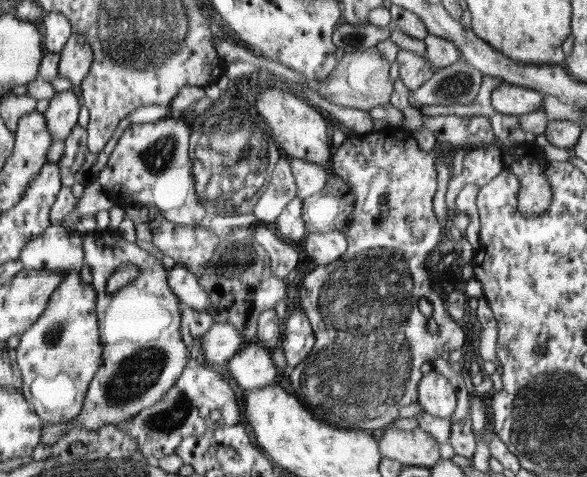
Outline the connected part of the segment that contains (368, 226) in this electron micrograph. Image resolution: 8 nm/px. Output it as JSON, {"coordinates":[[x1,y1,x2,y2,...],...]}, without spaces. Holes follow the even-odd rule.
{"coordinates":[[385,124,374,128,374,130,360,136,349,137,342,146,340,146,335,153,335,158,332,162,331,172,336,174,340,179,343,179,350,187,353,188,353,196,355,197,354,213,353,217,348,223,348,228,345,229,345,235,347,238,347,251,344,252,338,260,334,260,328,265,318,265,310,274,308,274,302,280,302,286,300,288,300,308,304,310,309,323,311,324,316,342,310,354,292,370,288,371,291,385,294,389,294,397,298,399,298,402,308,410,317,420,322,420,324,423,328,423,333,427,339,427,344,429,360,429,363,432,373,432,375,434,381,433,385,428,394,426,399,420,400,414,404,414,404,410,408,410,408,406,416,406,416,402,419,402,419,386,422,381,422,372,420,372,420,366,428,360,434,360,438,356,442,356,442,352,448,348,448,342,452,342,453,350,460,350,462,344,464,344,464,332,460,330,460,325,456,324,446,308,444,308,444,302,440,295,432,291,430,288,430,276,428,272,424,270,424,260,426,256,434,250,434,246,438,244,440,240,440,234,442,234,442,224,438,222,436,214,434,214,434,208,432,208,432,198,436,194,436,168,434,168,434,158,444,162,442,154,436,153,434,150,430,153,424,152,420,146,418,146,416,140,412,136,412,132,398,125],[386,198,386,208,388,211,385,214,380,212,380,200],[420,298,426,298,430,304,432,304,432,314,430,318,424,316,418,309,418,301]]}

